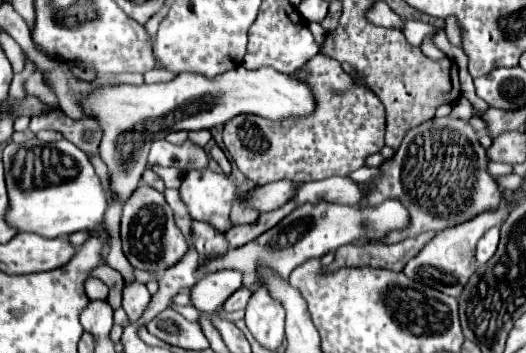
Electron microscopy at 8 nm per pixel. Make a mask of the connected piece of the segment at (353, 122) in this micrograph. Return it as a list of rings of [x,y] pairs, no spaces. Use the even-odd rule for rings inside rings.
[[[318,53],[308,61],[308,67],[304,67],[304,71],[294,71],[292,75],[304,79],[304,83],[312,83],[312,91],[316,91],[316,99],[320,99],[320,107],[316,107],[312,115],[300,119],[282,119],[282,121],[264,119],[258,115],[236,115],[236,119],[230,119],[224,125],[224,145],[232,155],[232,159],[236,161],[238,169],[248,179],[252,179],[254,185],[266,185],[270,181],[280,181],[280,179],[308,183],[334,175],[344,177],[350,171],[362,167],[368,155],[378,153],[384,147],[384,105],[370,89],[356,85],[352,77],[342,71],[340,63]],[[334,89],[340,89],[342,95],[336,95]]]

